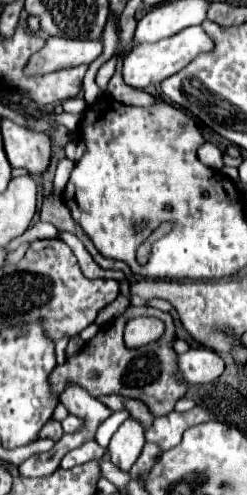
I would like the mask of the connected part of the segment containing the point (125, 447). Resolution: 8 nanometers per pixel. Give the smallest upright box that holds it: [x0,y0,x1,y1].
[109,418,145,472]

